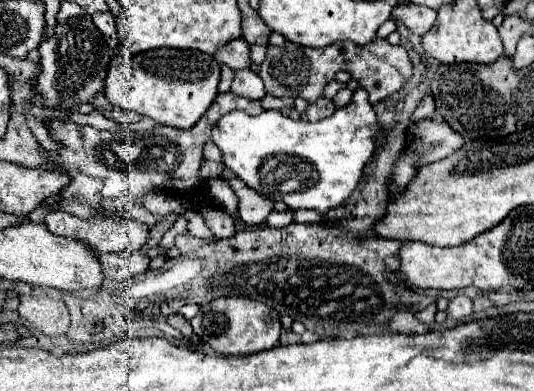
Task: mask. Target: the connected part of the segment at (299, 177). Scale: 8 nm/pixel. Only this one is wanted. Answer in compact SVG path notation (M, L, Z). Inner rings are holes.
M358 88L350 100L348 106L338 108L332 116L318 120L318 122L304 122L304 120L292 120L290 116L284 116L280 110L266 110L258 116L248 116L246 112L234 110L220 118L220 122L212 130L212 142L222 150L224 164L240 176L250 188L270 196L272 200L282 200L288 208L300 210L300 208L314 208L320 212L332 210L340 206L360 184L364 176L364 168L374 156L376 140L384 134L384 128L380 126L376 112L372 104L368 102L368 92L364 88ZM288 156L296 156L298 162L284 162Z

